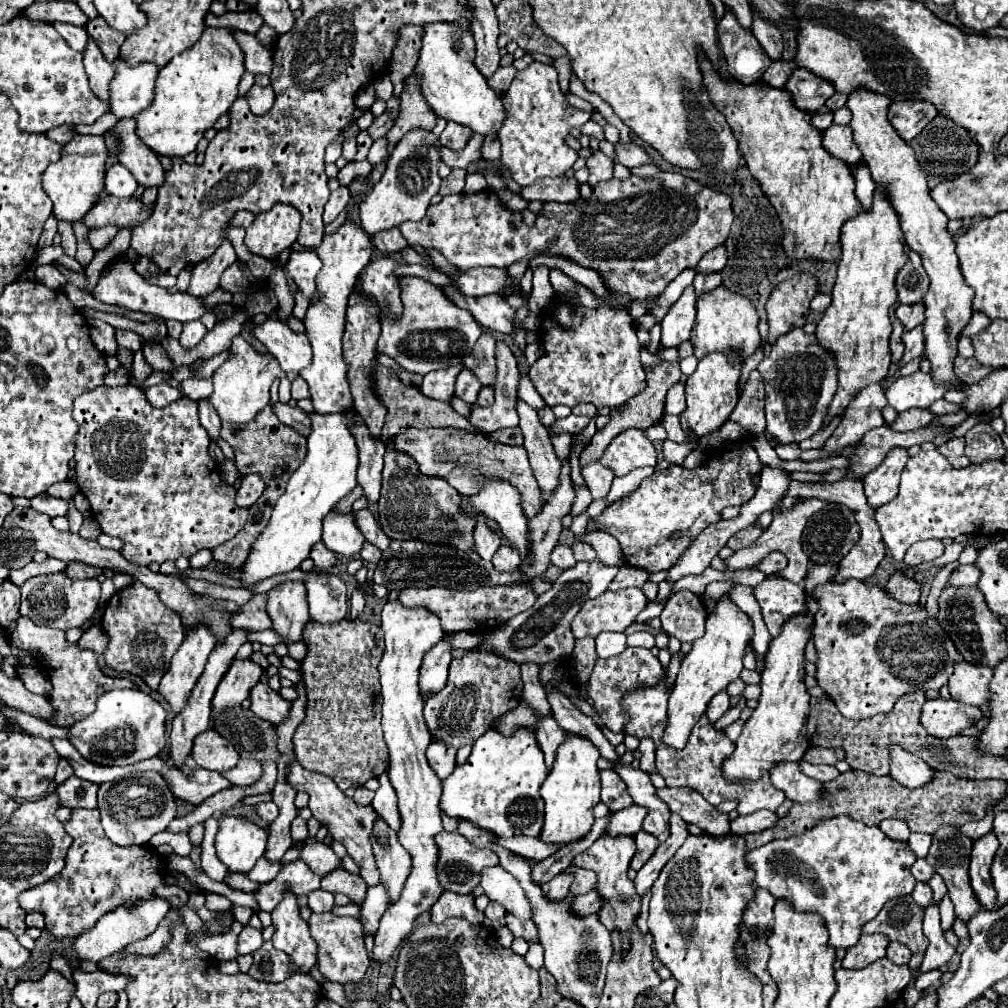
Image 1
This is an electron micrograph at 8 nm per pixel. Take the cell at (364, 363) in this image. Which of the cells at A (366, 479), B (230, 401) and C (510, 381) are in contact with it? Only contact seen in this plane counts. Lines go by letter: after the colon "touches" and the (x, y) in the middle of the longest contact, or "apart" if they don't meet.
A: touches (367, 428)
B: apart
C: apart

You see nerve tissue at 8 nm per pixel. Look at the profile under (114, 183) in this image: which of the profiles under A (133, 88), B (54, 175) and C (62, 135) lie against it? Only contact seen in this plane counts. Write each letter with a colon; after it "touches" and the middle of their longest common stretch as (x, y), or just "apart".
A: apart
B: touches (103, 178)
C: apart

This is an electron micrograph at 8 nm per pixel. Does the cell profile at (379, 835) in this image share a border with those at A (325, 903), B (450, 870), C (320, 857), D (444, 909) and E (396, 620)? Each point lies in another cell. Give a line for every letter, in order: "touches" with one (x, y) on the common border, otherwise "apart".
A: apart
B: apart
C: apart
D: apart
E: touches (410, 867)

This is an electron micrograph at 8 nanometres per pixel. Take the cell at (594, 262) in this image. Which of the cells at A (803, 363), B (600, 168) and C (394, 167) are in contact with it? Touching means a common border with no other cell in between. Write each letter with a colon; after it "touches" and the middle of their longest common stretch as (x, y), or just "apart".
A: apart
B: touches (602, 181)
C: touches (417, 220)

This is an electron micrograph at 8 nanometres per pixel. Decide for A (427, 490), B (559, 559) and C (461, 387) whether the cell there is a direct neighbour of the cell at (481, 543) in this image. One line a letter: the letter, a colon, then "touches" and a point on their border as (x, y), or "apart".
A: touches (473, 537)
B: apart
C: apart

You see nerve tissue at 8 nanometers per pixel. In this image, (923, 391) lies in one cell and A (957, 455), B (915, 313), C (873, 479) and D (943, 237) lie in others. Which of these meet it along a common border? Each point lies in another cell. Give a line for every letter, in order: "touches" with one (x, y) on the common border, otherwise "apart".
A: apart
B: apart
C: apart
D: touches (934, 381)

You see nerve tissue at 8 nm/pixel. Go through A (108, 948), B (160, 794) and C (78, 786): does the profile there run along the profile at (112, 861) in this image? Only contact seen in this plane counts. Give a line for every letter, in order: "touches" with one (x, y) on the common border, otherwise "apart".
A: touches (113, 910)
B: touches (110, 839)
C: touches (86, 808)

